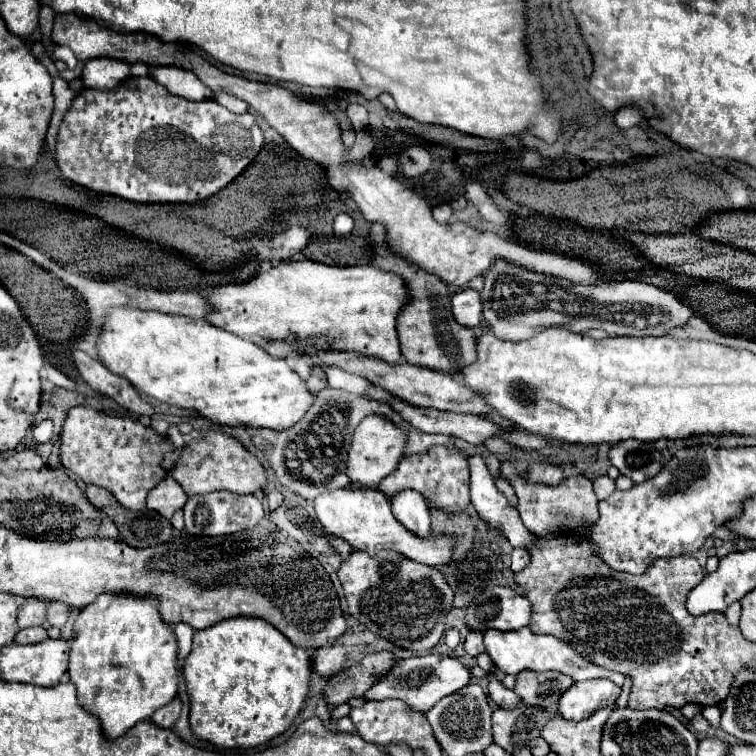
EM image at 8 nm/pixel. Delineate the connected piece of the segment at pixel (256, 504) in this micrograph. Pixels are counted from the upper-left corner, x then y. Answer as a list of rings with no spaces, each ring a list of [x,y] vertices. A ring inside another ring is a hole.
[[[227,491],[189,497],[183,511],[185,511],[187,533],[189,535],[207,535],[207,537],[229,535],[229,533],[237,533],[243,529],[251,529],[265,517],[263,505],[255,495],[235,495],[235,493],[227,493]]]

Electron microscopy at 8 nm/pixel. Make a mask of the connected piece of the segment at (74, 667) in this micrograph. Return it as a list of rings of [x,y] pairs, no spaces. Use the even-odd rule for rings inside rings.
[[[103,593],[95,603],[87,605],[73,625],[69,681],[77,689],[79,705],[87,707],[87,711],[99,719],[107,739],[121,737],[135,723],[149,719],[159,707],[173,701],[177,695],[177,641],[173,627],[163,623],[157,611],[157,601],[149,597]]]

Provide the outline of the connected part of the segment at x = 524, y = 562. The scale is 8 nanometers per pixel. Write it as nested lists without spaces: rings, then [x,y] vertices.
[[[523,547],[513,549],[513,553],[511,553],[511,569],[513,569],[515,573],[519,573],[519,571],[523,571],[527,565],[529,565],[529,553],[527,553],[527,549],[523,549]]]

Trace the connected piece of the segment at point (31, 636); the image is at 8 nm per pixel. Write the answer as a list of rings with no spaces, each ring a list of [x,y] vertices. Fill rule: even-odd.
[[[29,627],[29,629],[21,629],[15,637],[15,643],[19,645],[31,645],[31,643],[41,643],[43,639],[47,639],[47,633],[43,627]]]

